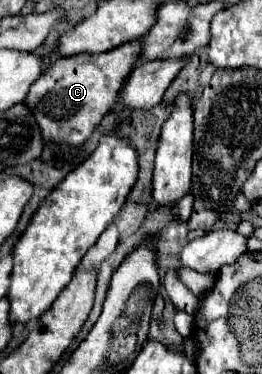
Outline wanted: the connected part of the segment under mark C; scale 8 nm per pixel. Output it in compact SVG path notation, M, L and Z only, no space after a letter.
M133 42L121 44L109 52L101 54L77 54L69 58L57 58L55 62L49 64L49 68L31 84L31 90L27 98L23 100L25 106L29 106L33 118L37 120L37 126L41 128L41 136L45 142L55 142L55 144L67 144L67 146L81 146L93 132L93 128L101 122L101 118L115 106L117 102L117 92L121 90L121 84L133 70L133 64L137 60L137 50L139 46Z

